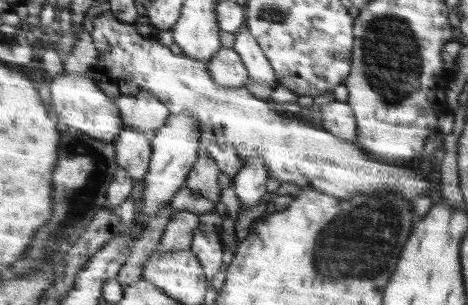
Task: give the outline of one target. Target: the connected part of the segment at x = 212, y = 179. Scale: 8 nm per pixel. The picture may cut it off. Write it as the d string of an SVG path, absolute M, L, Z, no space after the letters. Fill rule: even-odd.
M202 152L186 179L187 187L191 189L194 195L206 197L216 205L218 210L220 208L217 201L221 197L220 174L220 170L218 170L218 166L216 166L212 158L206 152Z

